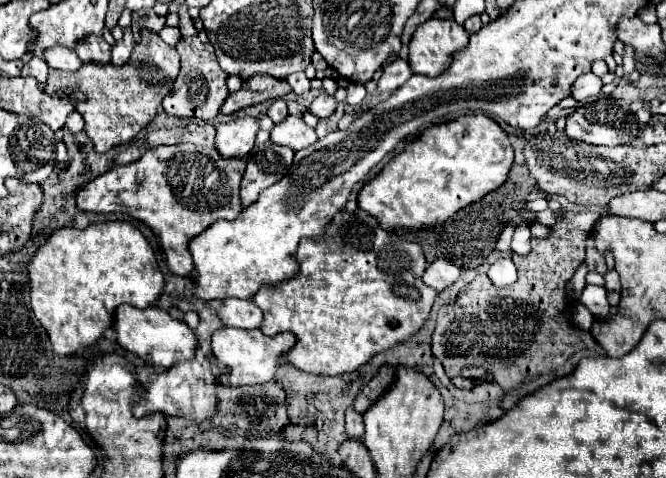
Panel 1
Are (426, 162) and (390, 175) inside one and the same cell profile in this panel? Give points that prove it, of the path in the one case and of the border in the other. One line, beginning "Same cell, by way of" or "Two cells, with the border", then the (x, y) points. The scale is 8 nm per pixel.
Same cell, by way of (397, 163)

